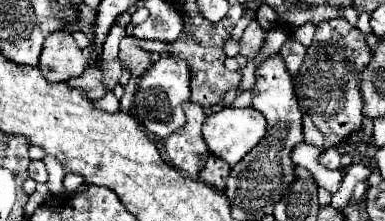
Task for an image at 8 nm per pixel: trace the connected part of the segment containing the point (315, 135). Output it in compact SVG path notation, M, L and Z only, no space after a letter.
M309 116L303 118L303 134L305 134L305 142L307 142L307 144L317 146L319 150L325 148L325 136L323 136L323 132L313 124L313 120L311 120Z

